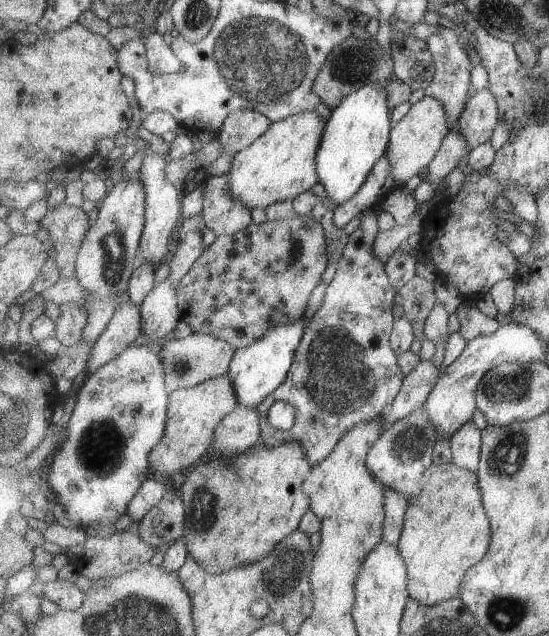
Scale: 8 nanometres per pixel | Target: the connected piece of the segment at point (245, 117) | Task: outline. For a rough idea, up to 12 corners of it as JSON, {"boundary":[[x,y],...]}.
{"boundary":[[237,110],[218,132],[234,156],[272,126],[258,111]]}

